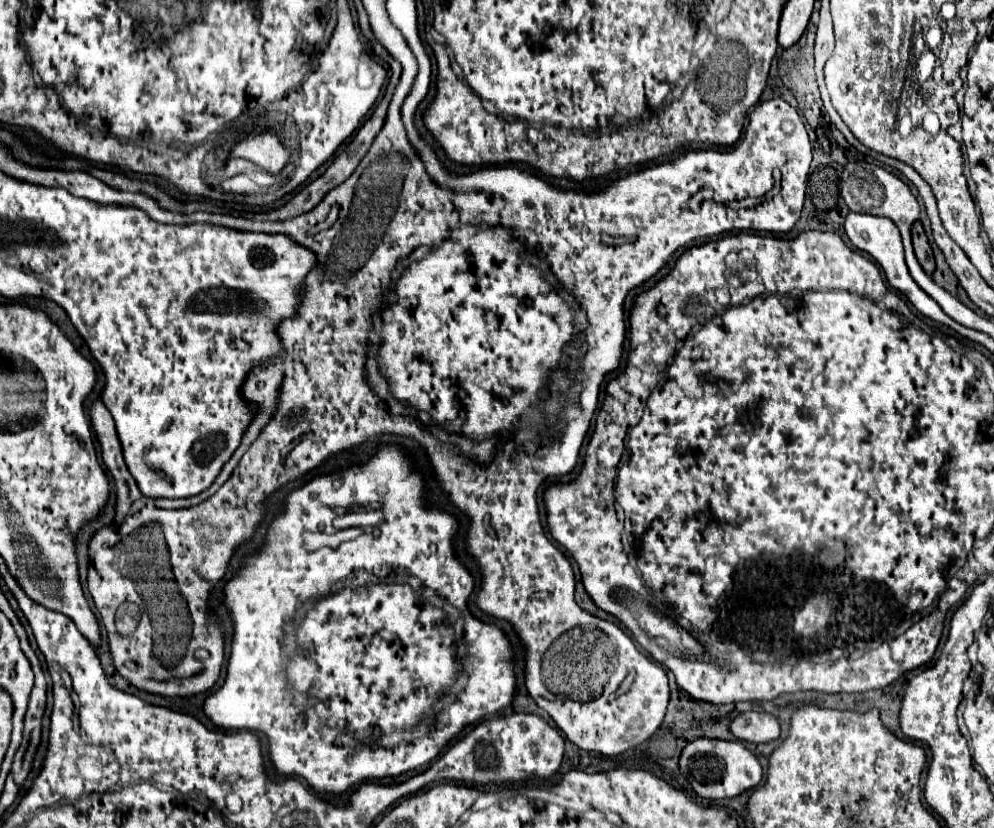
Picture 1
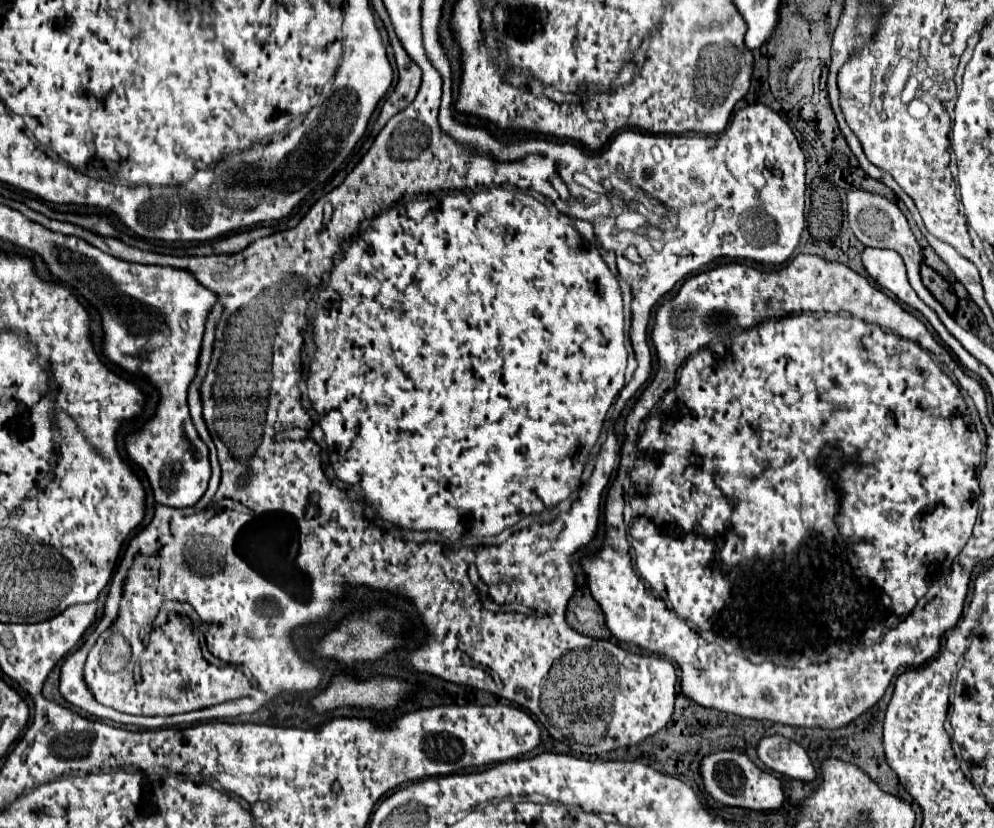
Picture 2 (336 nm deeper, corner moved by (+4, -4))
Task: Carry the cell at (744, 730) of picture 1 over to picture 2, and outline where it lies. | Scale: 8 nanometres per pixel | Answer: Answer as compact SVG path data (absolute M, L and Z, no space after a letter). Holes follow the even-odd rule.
M784 736L762 738L758 744L758 758L766 764L766 768L792 780L804 780L804 782L816 780L816 768L808 752L800 744Z

